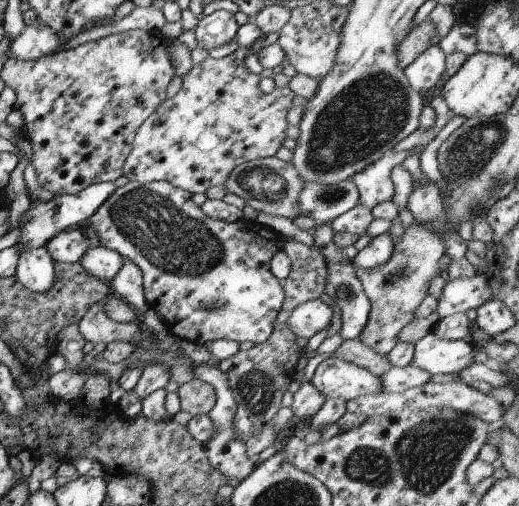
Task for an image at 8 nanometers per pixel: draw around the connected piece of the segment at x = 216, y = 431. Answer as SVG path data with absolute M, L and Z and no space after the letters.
M194 363L189 366L189 371L193 378L206 381L216 393L216 401L214 406L206 413L208 419L212 423L213 433L209 436L208 440L203 444L204 450L209 460L209 463L217 471L220 471L225 477L232 481L240 482L245 479L255 464L246 456L246 445L236 438L236 433L232 428L233 416L236 410L236 403L233 399L226 375L219 371L217 368L206 366L205 364L195 366Z

